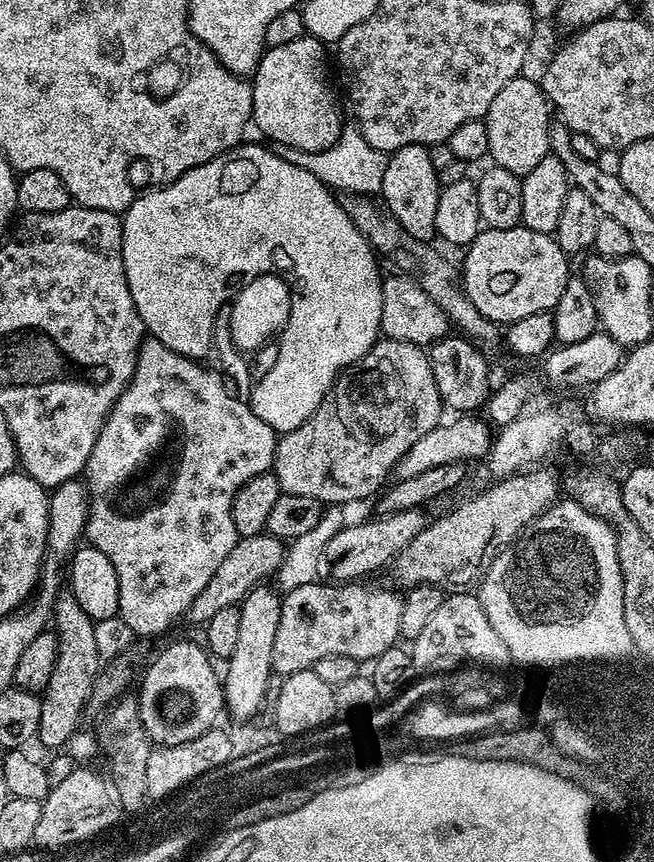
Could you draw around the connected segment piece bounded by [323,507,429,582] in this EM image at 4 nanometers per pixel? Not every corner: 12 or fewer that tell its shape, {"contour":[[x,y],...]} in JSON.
{"contour":[[423,507],[349,523],[326,546],[333,581],[356,582],[427,526]]}

